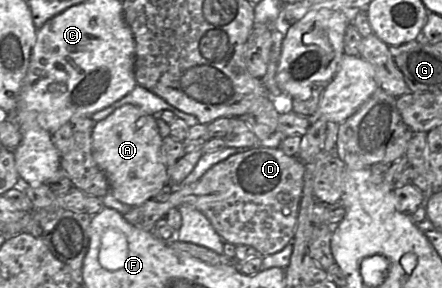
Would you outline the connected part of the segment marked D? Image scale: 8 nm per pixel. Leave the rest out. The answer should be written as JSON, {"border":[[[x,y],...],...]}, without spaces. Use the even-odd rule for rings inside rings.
{"border":[[[257,142],[252,148],[215,164],[197,181],[175,185],[166,201],[149,199],[123,216],[131,225],[152,232],[155,223],[164,218],[171,208],[178,209],[182,204],[190,204],[208,218],[226,242],[236,246],[249,245],[261,256],[268,256],[281,251],[293,241],[304,172],[305,164],[299,158]]]}

